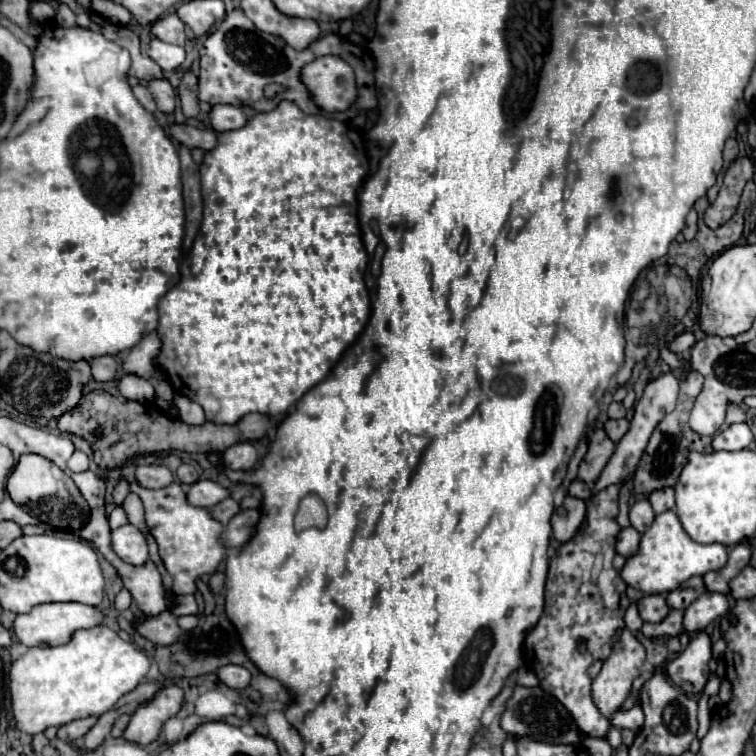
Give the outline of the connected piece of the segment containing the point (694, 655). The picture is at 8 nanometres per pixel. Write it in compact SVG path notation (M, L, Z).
M699 632L689 646L667 664L665 672L671 682L683 688L687 694L699 694L709 680L711 640L705 632Z

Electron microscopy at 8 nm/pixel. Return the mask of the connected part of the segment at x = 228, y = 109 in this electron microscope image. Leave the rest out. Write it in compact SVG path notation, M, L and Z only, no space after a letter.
M213 104L209 112L209 122L215 132L227 132L241 128L247 122L247 116L241 108L237 106L227 106L227 104Z

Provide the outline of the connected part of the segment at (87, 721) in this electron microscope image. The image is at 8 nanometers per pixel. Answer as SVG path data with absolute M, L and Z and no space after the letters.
M87 716L87 718L81 718L81 720L73 720L69 724L63 724L57 732L57 738L63 740L63 742L77 742L89 732L89 728L95 722L97 722L97 716Z

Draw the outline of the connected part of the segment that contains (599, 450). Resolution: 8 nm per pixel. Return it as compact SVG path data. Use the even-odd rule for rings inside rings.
M595 428L593 436L589 440L587 454L579 464L579 476L577 478L591 486L599 478L599 474L605 468L605 464L609 462L609 458L613 456L613 450L615 450L615 444L607 438L605 430Z

